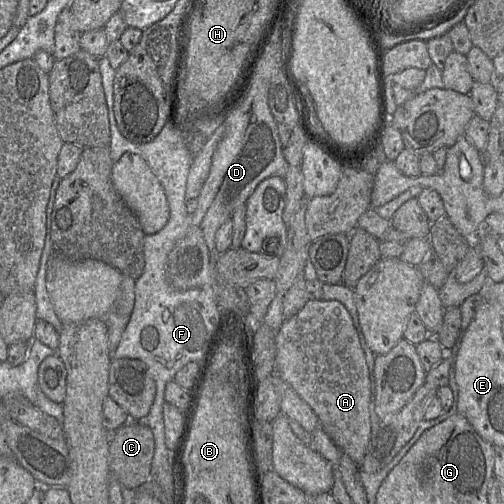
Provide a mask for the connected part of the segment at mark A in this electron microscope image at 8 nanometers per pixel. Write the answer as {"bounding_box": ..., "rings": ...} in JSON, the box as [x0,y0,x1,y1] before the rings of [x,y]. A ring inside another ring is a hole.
{"bounding_box":[274,299,370,464],"rings":[[[310,299],[296,314],[285,318],[275,333],[276,357],[274,373],[288,383],[311,407],[320,427],[338,449],[359,464],[366,452],[370,437],[369,371],[358,334],[345,306],[336,300]]]}

